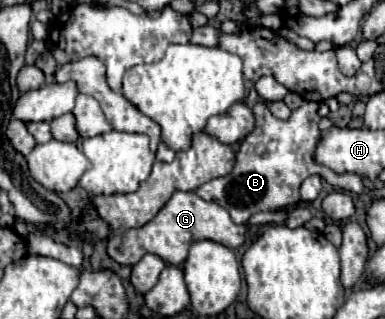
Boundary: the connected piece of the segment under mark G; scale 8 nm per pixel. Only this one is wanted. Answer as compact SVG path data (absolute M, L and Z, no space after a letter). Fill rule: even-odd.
M174 192L168 204L144 226L132 230L118 230L114 236L108 238L108 256L124 266L134 266L144 254L156 254L166 264L180 266L192 242L198 240L214 240L228 248L238 248L244 242L246 226L238 226L232 222L228 210L218 206L216 202L206 202L194 192Z

